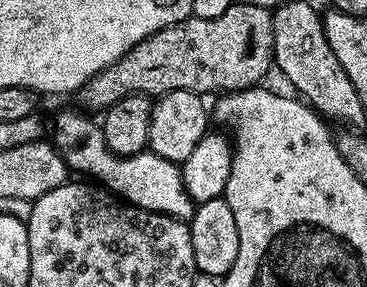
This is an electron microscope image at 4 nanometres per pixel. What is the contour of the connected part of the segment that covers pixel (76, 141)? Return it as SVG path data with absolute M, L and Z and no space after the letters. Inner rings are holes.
M61 112L53 124L51 122L51 142L70 171L89 175L86 177L103 185L124 203L150 212L165 213L184 222L190 221L195 203L184 190L182 171L178 165L153 155L149 150L131 156L113 154L104 140L102 127L89 119L92 117L77 112Z

